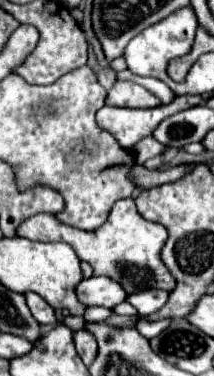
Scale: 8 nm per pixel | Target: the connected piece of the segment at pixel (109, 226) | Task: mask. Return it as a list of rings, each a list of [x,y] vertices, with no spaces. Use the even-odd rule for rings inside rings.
[[[120,199],[114,203],[108,219],[102,227],[94,231],[82,231],[60,223],[52,213],[38,213],[16,227],[16,235],[32,241],[64,241],[68,243],[82,261],[94,267],[94,275],[106,275],[118,281],[128,293],[138,293],[144,289],[164,289],[172,291],[176,287],[174,277],[164,267],[160,251],[166,243],[166,229],[160,223],[146,221],[134,205],[134,199]]]

